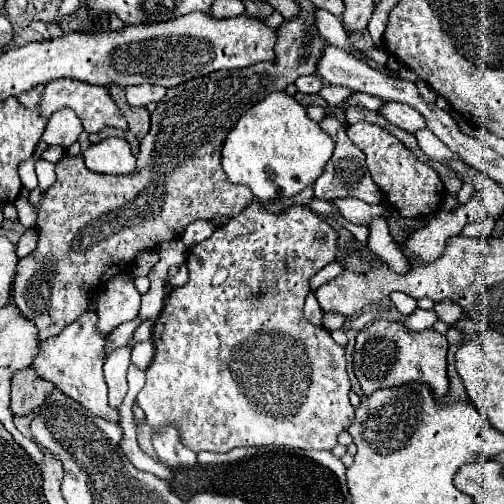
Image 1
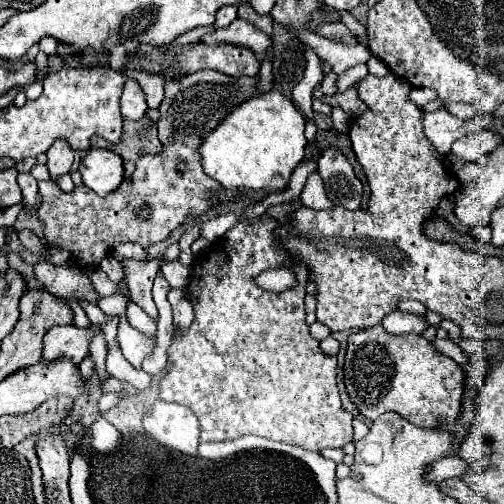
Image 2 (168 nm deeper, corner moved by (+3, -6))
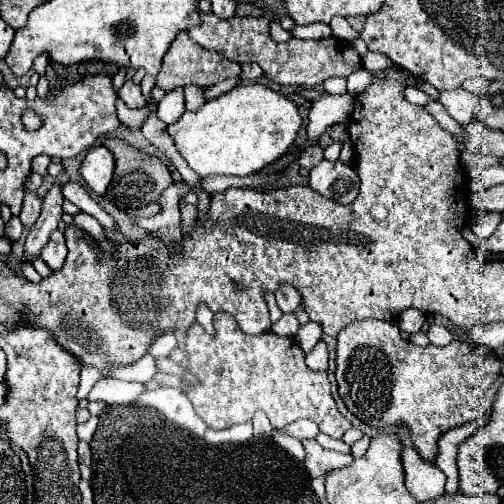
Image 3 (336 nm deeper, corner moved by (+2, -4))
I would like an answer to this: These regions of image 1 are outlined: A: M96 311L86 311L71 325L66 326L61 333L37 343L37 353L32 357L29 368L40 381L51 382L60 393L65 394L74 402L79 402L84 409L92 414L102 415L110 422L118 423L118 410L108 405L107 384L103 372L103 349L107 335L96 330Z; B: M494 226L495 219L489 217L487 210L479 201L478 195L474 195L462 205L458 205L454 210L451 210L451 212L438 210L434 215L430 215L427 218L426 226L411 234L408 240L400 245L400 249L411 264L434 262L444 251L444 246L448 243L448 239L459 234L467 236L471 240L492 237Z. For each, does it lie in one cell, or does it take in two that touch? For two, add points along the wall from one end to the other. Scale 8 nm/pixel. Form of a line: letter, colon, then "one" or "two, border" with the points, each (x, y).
A: one
B: two, border (488, 217), (467, 223), (461, 230), (462, 234)

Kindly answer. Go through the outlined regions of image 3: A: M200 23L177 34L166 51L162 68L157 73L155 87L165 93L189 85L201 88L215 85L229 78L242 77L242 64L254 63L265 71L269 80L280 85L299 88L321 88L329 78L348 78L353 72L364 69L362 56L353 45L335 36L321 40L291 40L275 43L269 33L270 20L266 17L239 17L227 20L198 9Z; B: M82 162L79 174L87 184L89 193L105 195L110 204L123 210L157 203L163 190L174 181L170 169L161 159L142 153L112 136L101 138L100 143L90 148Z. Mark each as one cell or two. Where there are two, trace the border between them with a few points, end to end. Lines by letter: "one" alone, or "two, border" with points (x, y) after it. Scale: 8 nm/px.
A: two, border (186, 30), (186, 33), (205, 49), (217, 51), (226, 59), (241, 65)
B: two, border (99, 143), (109, 150), (114, 160), (112, 177), (104, 194)

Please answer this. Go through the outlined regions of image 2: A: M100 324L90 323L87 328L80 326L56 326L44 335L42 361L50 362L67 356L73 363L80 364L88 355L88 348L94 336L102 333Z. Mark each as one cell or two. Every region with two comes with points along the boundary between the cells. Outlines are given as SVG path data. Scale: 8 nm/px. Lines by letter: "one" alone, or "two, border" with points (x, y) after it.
A: one

